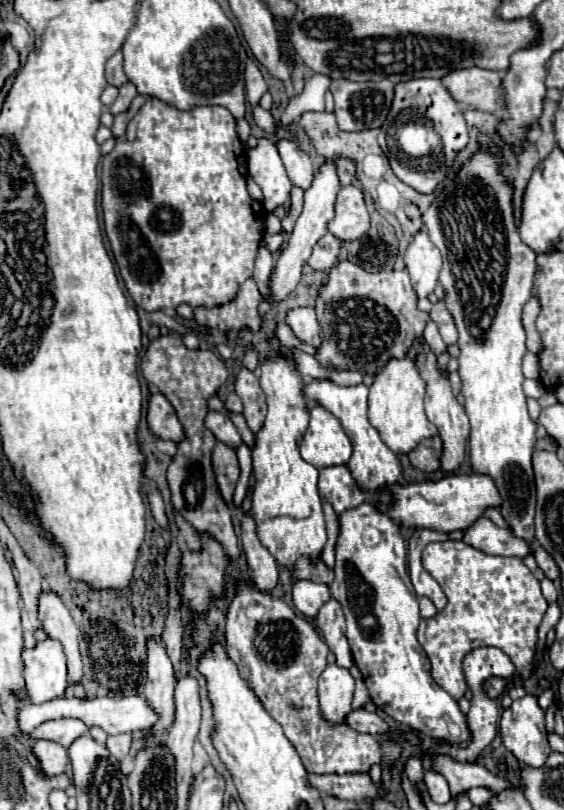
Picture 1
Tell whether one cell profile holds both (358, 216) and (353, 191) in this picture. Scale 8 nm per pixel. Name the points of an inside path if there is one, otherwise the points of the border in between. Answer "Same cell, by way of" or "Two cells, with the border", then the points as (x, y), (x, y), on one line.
Same cell, by way of (352, 209)

